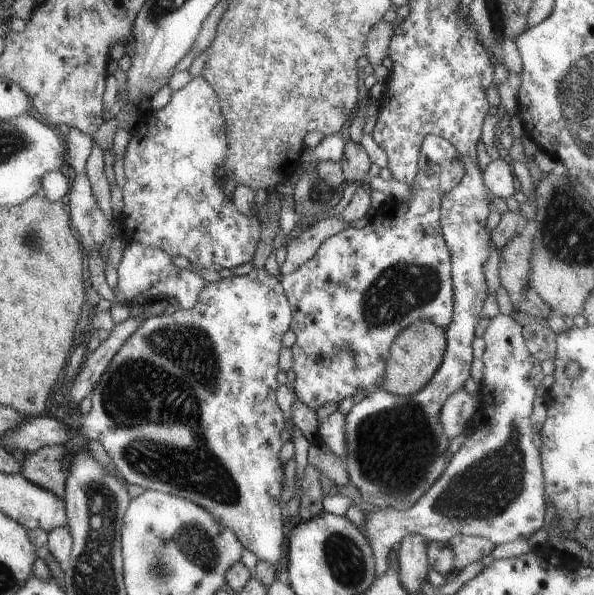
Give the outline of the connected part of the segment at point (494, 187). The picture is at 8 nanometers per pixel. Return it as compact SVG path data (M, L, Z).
M502 157L492 159L481 172L484 186L492 197L508 198L514 194L511 162Z

